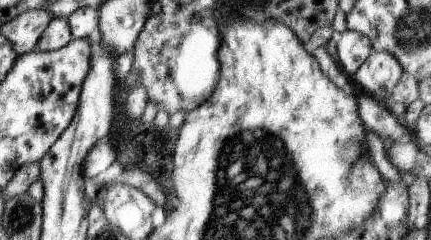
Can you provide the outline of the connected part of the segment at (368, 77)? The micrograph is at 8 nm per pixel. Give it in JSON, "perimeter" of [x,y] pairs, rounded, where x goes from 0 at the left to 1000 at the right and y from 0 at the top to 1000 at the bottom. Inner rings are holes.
{"perimeter":[[[863,213],[824,304],[821,342],[831,342],[852,392],[889,429],[903,425],[903,383],[923,350],[935,283],[910,225]]]}

